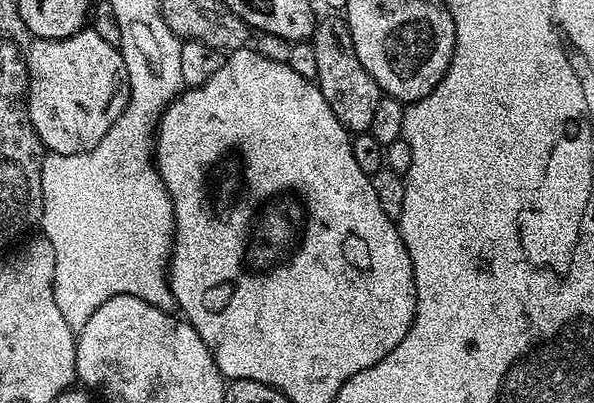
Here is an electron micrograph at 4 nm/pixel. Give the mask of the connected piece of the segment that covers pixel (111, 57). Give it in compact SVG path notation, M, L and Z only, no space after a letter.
M83 28L67 38L39 38L31 41L26 51L26 67L28 68L28 80L30 81L30 87L26 89L26 110L30 113L32 128L40 136L43 147L51 154L88 152L93 146L100 144L100 140L106 135L108 128L112 128L112 124L116 124L116 120L124 112L124 108L128 104L130 85L128 84L128 72L124 68L122 51L119 47L108 44L108 40L103 40L93 28Z

